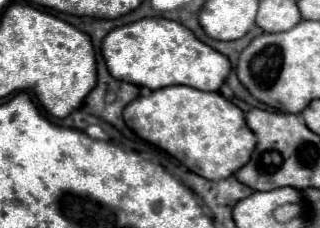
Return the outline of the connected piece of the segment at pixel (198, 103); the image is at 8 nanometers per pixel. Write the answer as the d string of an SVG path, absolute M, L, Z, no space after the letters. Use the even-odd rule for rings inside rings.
M167 86L153 90L149 96L135 98L123 110L125 124L149 144L165 150L191 172L207 180L233 176L257 144L255 134L247 128L243 112L219 92L203 92L191 86Z

